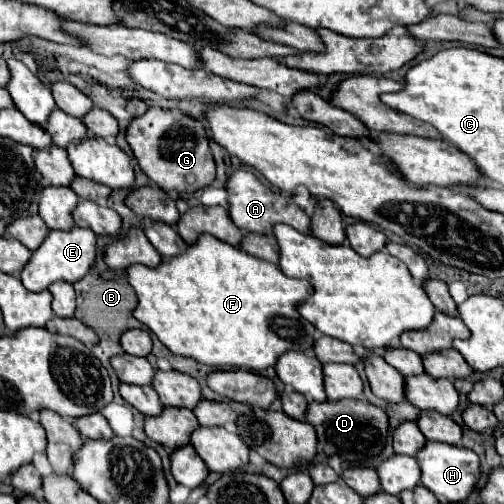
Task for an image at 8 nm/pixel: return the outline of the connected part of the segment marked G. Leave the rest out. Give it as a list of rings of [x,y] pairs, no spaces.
[[[150,108],[144,116],[134,118],[128,126],[126,140],[142,172],[164,192],[196,192],[210,186],[216,178],[214,158],[208,148],[208,134],[198,120],[184,116],[180,110]]]

